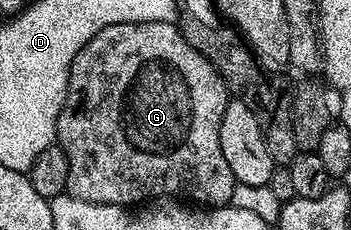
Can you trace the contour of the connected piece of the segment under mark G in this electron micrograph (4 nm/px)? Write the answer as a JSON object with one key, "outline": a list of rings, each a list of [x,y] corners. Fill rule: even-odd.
{"outline":[[[150,21],[149,23],[117,23],[113,27],[105,27],[77,51],[77,59],[73,59],[69,71],[69,87],[65,95],[65,103],[61,107],[61,115],[57,119],[55,136],[57,143],[65,151],[69,159],[69,183],[67,192],[72,197],[88,201],[94,205],[121,205],[124,207],[143,203],[146,197],[155,199],[186,199],[203,207],[223,207],[231,200],[237,184],[233,171],[229,171],[229,163],[225,163],[225,155],[221,155],[221,119],[225,115],[225,107],[229,100],[229,90],[219,70],[213,67],[201,51],[197,51],[184,38],[178,24],[169,21]]]}

